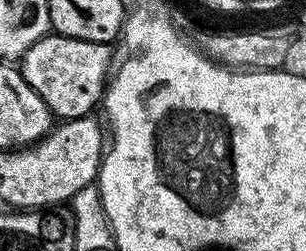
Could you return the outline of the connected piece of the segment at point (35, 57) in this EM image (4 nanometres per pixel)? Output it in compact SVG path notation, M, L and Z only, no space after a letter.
M53 32L41 38L28 52L20 59L20 69L24 80L44 100L44 104L50 109L51 115L55 119L65 120L68 118L85 118L91 113L90 110L99 105L102 95L106 93L106 83L112 73L112 62L110 66L111 47L104 42L89 42L88 40L76 40L75 38L65 38L62 34Z

